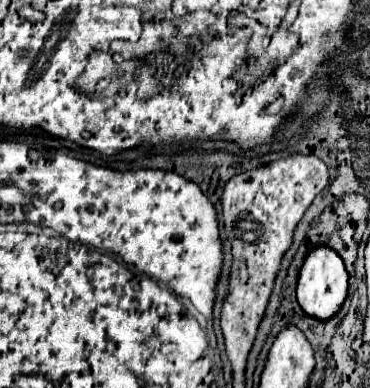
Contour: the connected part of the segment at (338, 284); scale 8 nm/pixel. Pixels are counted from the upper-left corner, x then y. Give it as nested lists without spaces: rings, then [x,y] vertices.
[[[329,245],[311,247],[303,259],[301,269],[299,269],[297,301],[305,313],[325,321],[325,319],[333,317],[339,311],[339,307],[343,305],[345,295],[347,295],[347,279],[349,279],[349,275],[345,271],[343,259]]]

